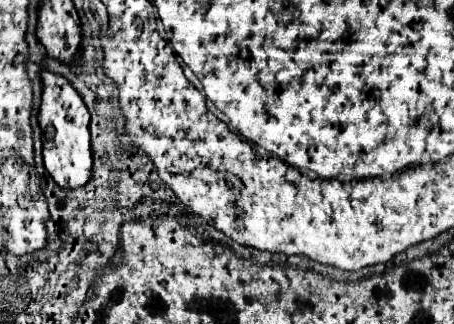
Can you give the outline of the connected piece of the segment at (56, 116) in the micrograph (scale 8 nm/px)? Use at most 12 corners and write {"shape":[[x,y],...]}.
{"shape":[[43,72],[45,170],[65,190],[93,176],[89,112]]}

